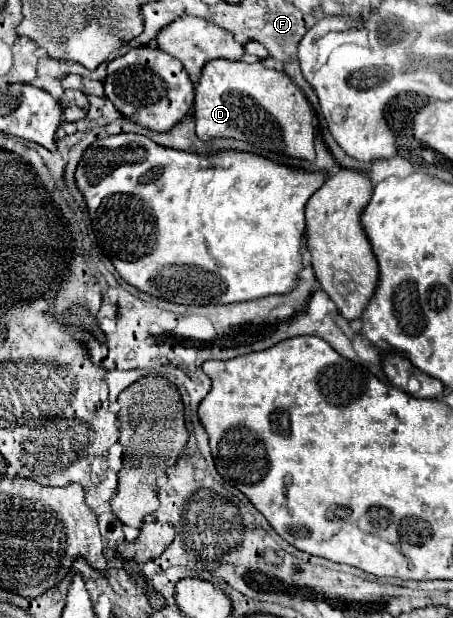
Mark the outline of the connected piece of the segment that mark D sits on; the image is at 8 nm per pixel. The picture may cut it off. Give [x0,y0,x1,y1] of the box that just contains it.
[194,61,316,159]

